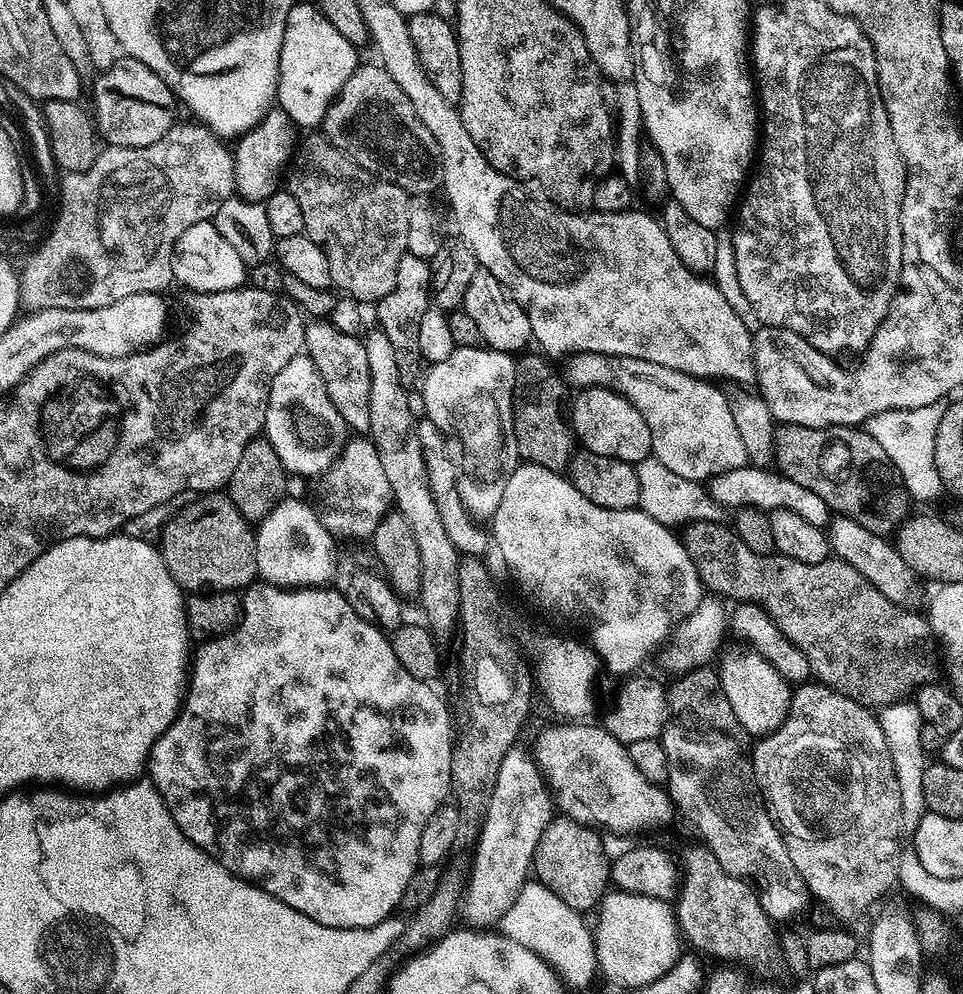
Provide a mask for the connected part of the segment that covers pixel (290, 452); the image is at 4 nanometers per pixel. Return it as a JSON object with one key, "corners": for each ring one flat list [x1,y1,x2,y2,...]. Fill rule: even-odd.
{"corners":[[308,355,290,358,290,362,274,374,263,435,274,446,274,454,278,454,285,472,293,477,321,477,340,456,349,432,348,423,334,410,334,402,330,402,330,394,326,394,326,382,322,382,318,366,314,366]]}

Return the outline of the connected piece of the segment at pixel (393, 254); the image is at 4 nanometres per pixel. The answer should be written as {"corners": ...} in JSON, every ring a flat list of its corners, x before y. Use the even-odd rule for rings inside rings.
{"corners":[[308,134,308,136,299,141,298,147,295,149,295,155,291,159,290,167,286,172,286,191,294,194,294,198,298,201,298,207,302,209,302,222,304,223,303,235,310,237,314,242,318,242,318,246,322,246,322,250,326,254,326,258,330,258,330,278,333,285,341,293,352,296,359,302,379,302,383,296,390,294,390,290,394,290,394,278,398,278,398,262,402,262,404,253,408,251,408,206,410,203,409,193,403,192,397,184,392,184,388,180,381,180,379,176,375,176,372,172,367,172,361,164,356,164,348,157,345,152,339,152,338,149,328,142,327,136,323,134]]}

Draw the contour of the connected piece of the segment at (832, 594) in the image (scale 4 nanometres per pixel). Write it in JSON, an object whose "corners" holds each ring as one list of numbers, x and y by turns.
{"corners":[[694,520,682,532,684,549,690,554,705,589,720,598,729,596,732,602,762,606,762,610,770,614,774,626,778,626,778,630,782,630,782,634,786,634,786,638,806,654,809,673,819,683,838,694,846,694,846,698,854,698,854,702,865,708,879,710,901,703,937,679,936,671,939,668,941,671,942,656,932,626,921,613,919,616,908,606,895,604,886,598,882,590,858,574,858,570,845,560,829,558,807,564,779,554,754,554,754,550,750,550,750,546,746,546,729,525,727,528,720,523]]}

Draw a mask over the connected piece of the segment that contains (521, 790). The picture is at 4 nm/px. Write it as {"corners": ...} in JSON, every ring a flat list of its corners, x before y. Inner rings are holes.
{"corners":[[511,748,506,758,502,758,490,806,478,830,480,841,476,844,472,872,470,868,466,876,462,916,476,930,488,930,499,925,506,910,514,906,522,886,529,883,538,838,542,838,542,830,546,830,554,815,554,801,544,775,535,759,529,753,527,756,522,748]]}

